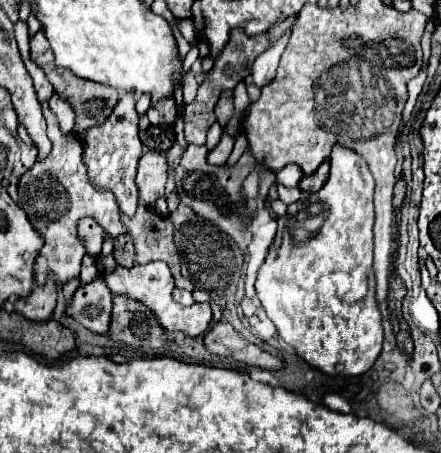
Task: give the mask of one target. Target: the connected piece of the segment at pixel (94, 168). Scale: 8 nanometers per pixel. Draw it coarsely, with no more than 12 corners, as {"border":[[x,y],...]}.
{"border":[[135,93],[81,135],[97,187],[115,193],[121,213],[139,205],[143,155]]}

